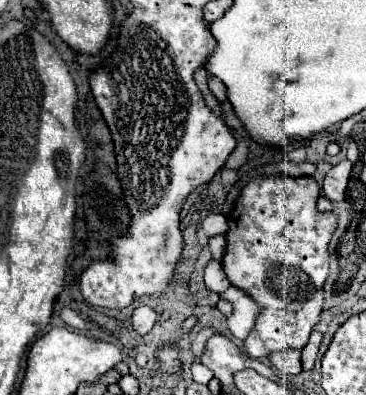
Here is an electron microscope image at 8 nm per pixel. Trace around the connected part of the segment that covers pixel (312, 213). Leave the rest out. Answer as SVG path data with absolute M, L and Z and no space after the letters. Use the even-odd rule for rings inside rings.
M312 176L300 178L258 178L252 180L240 194L234 210L228 216L226 254L222 268L232 286L248 292L258 300L260 316L254 330L244 340L246 354L252 358L266 358L270 352L286 348L304 348L314 324L322 312L322 286L328 276L328 242L336 230L336 214L322 214L316 208L320 186Z

